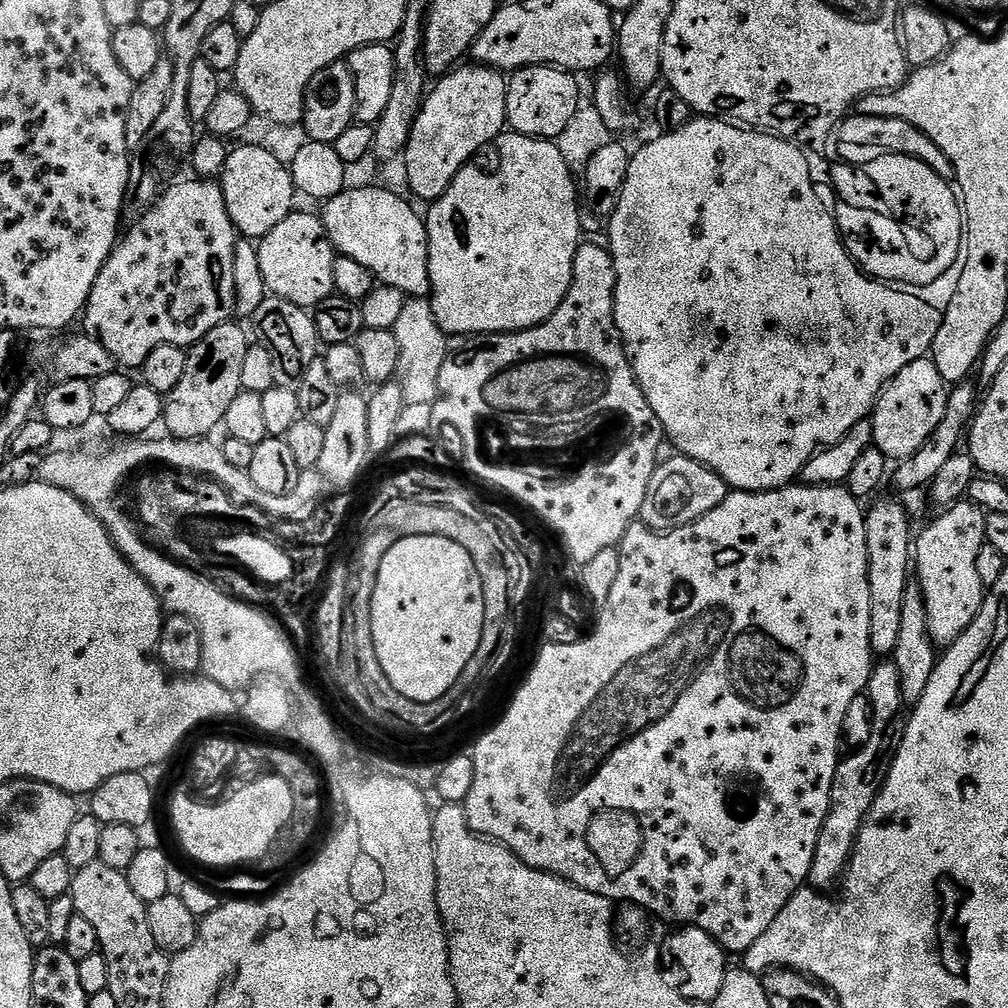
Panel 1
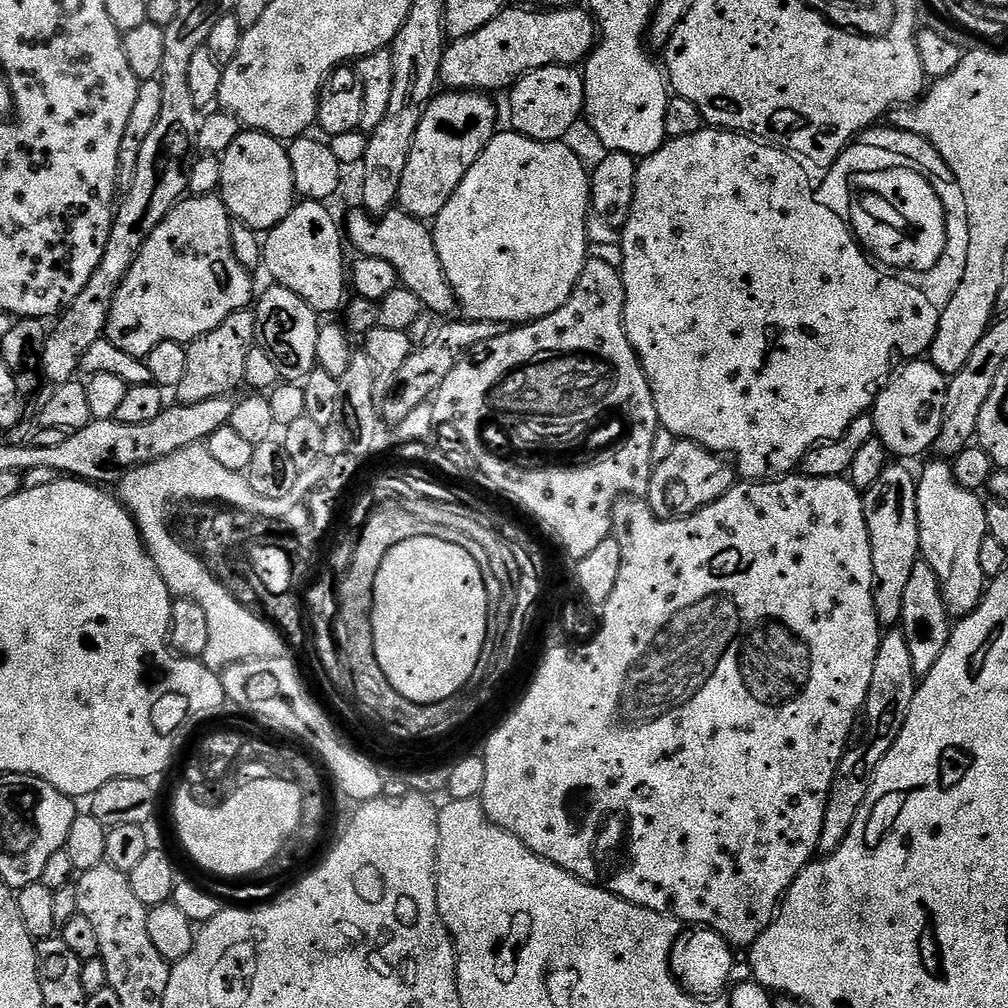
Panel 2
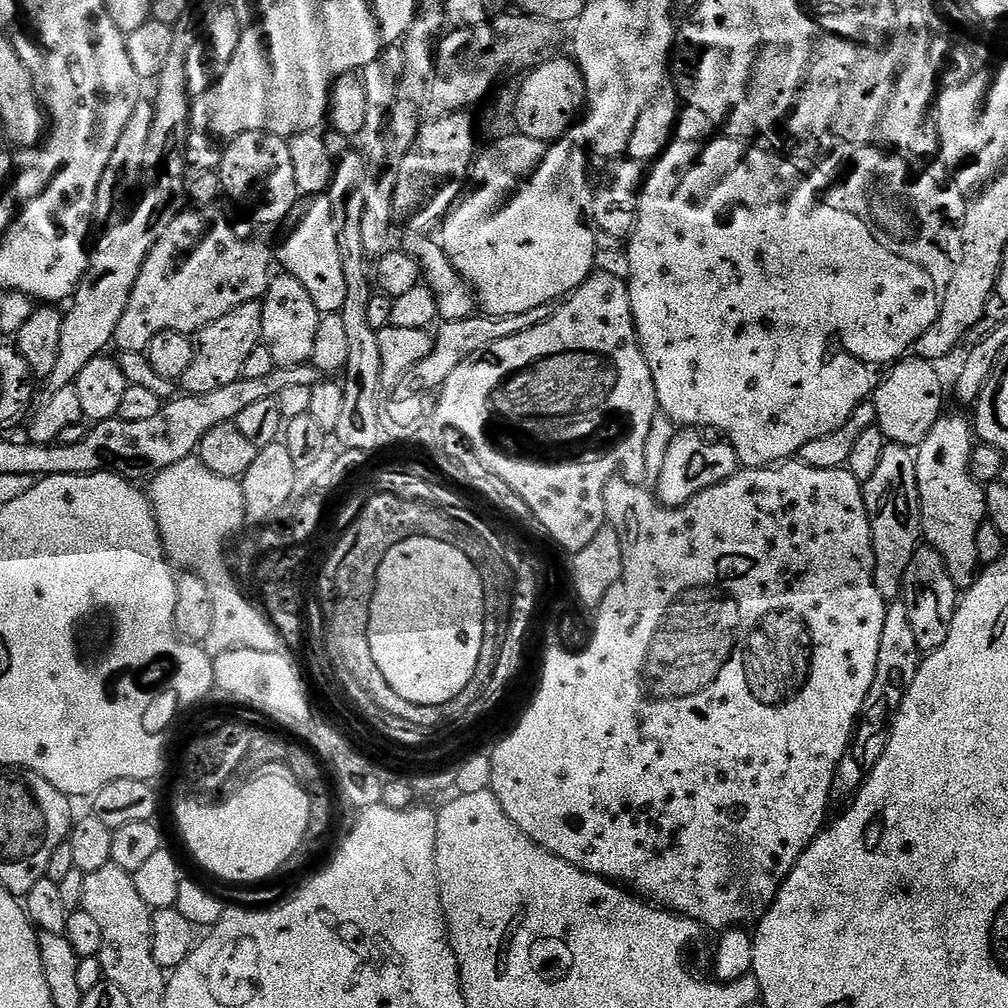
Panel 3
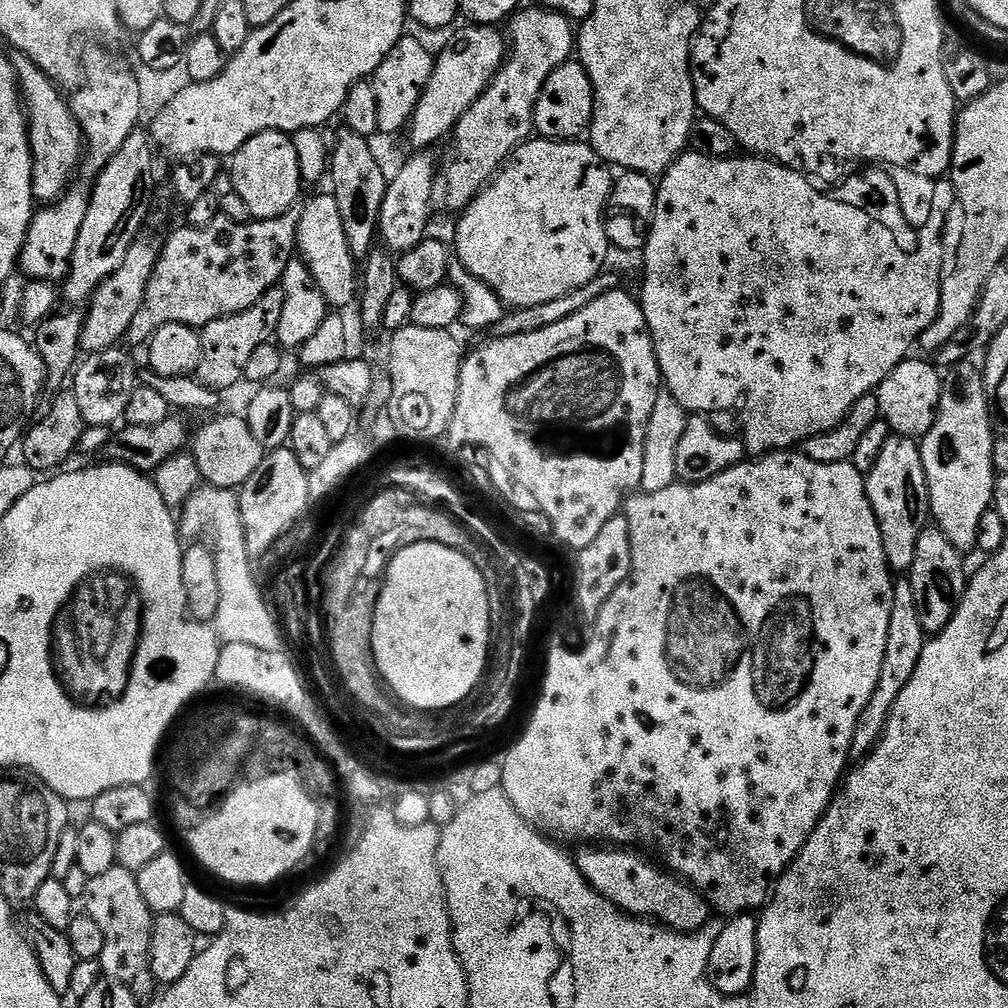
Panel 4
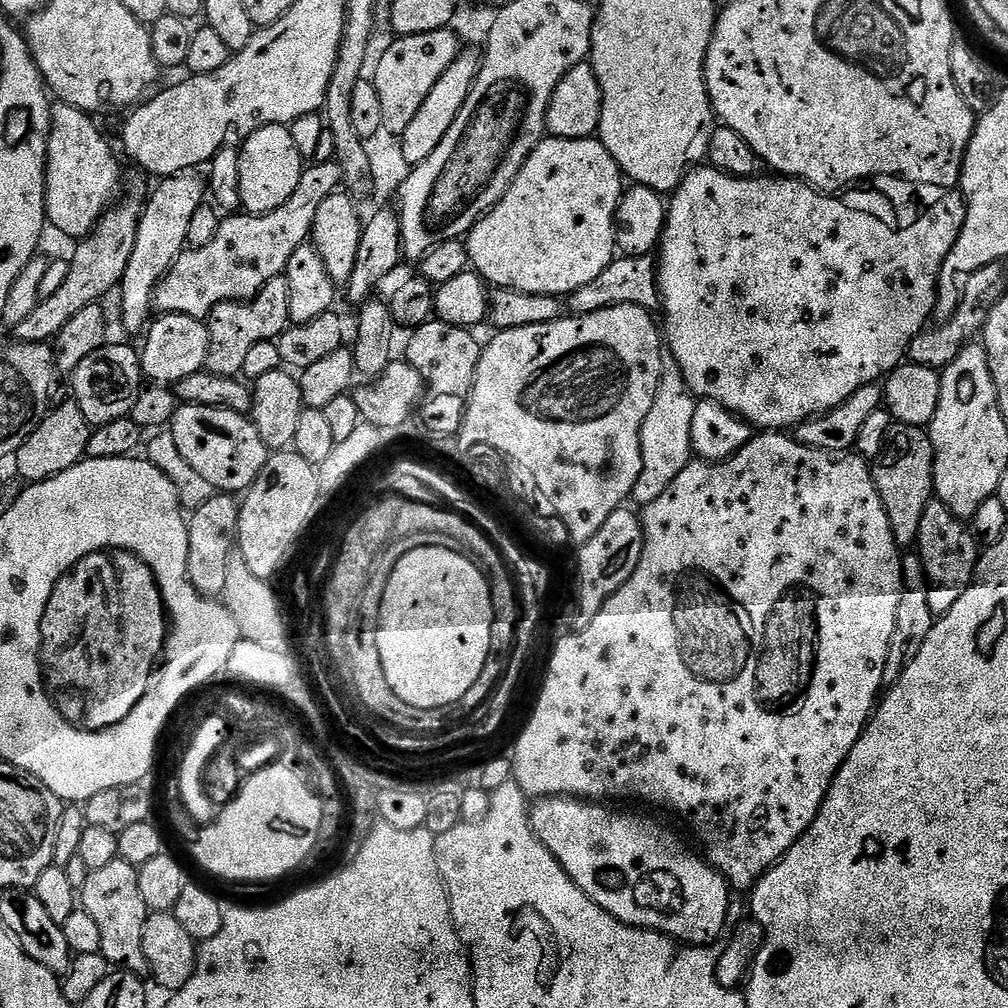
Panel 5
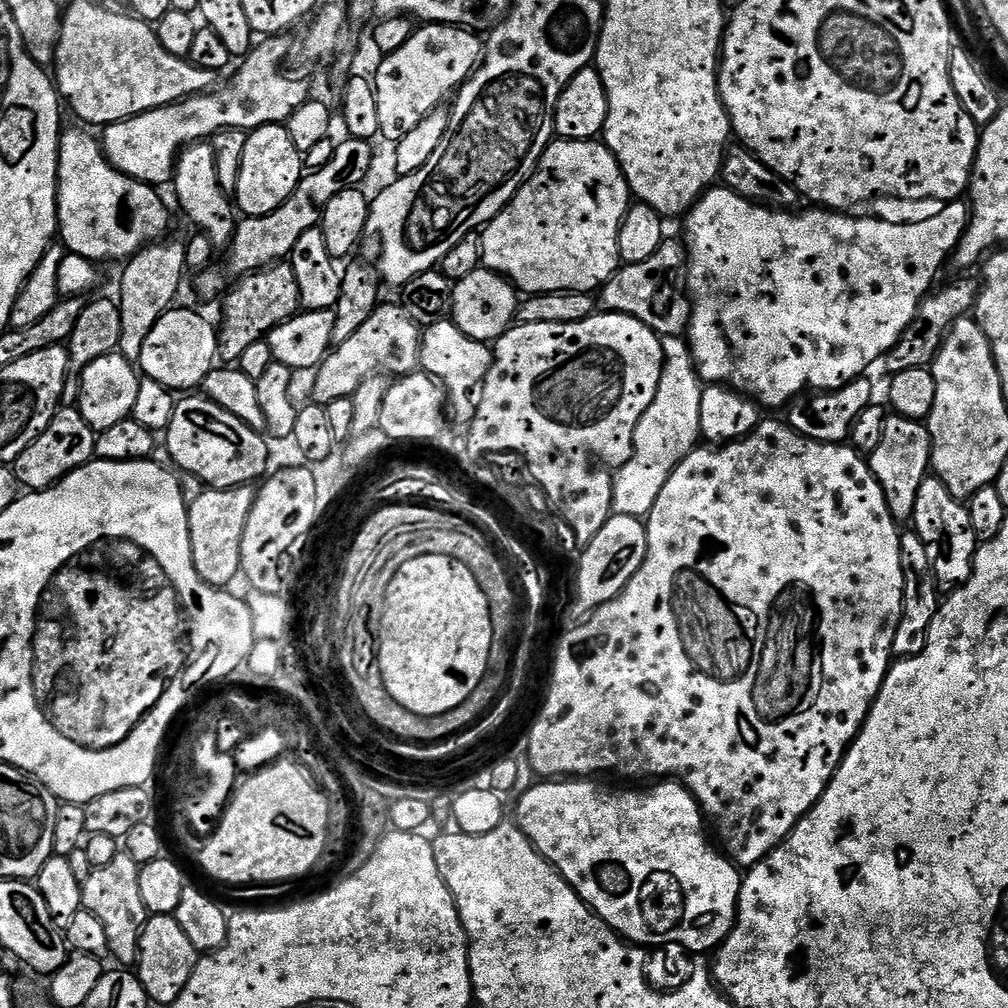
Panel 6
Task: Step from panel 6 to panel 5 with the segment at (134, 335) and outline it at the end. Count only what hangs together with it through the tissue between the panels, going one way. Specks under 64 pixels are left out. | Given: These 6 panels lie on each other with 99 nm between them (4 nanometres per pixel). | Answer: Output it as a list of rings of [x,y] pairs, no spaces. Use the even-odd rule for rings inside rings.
[[[188,174],[185,176],[179,176],[179,177],[167,177],[166,179],[163,179],[159,184],[158,189],[156,187],[151,191],[151,194],[149,195],[148,199],[145,201],[145,207],[144,212],[140,216],[140,222],[139,222],[139,228],[138,228],[138,234],[135,235],[135,242],[134,242],[134,251],[132,254],[130,254],[130,261],[129,265],[126,268],[126,274],[123,275],[123,278],[121,280],[121,285],[118,289],[118,297],[120,296],[122,300],[122,308],[120,310],[120,320],[122,322],[123,328],[130,334],[138,334],[141,335],[145,328],[147,327],[147,324],[149,323],[149,320],[152,316],[152,309],[154,306],[154,299],[155,299],[155,288],[157,285],[160,284],[161,278],[165,276],[169,272],[169,270],[172,268],[174,261],[177,259],[177,257],[180,256],[180,253],[185,251],[186,245],[187,245],[187,238],[186,233],[188,229],[190,228],[190,221],[192,218],[194,218],[194,213],[196,210],[198,210],[203,203],[205,203],[206,200],[206,188],[203,183],[200,184],[198,181],[195,180],[195,175]]]

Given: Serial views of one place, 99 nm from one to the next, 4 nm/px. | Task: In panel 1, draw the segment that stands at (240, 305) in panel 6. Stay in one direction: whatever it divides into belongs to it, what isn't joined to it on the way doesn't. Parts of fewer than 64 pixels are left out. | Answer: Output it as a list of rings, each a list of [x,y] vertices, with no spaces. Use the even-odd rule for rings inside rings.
[[[237,322],[219,324],[187,349],[186,374],[182,374],[178,386],[164,396],[163,427],[168,427],[167,435],[177,440],[202,440],[211,437],[215,428],[219,429],[226,418],[226,410],[242,390],[242,362],[250,337]]]

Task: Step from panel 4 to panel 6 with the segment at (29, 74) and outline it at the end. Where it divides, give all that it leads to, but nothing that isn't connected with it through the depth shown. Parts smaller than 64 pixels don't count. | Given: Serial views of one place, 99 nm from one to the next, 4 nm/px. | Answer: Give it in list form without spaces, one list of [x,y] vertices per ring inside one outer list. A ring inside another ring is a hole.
[[[65,127],[60,133],[58,182],[56,183],[56,226],[58,240],[68,252],[93,262],[120,260],[127,262],[144,248],[163,241],[168,232],[168,208],[151,184],[143,184],[122,174],[108,161],[104,145],[83,127]]]

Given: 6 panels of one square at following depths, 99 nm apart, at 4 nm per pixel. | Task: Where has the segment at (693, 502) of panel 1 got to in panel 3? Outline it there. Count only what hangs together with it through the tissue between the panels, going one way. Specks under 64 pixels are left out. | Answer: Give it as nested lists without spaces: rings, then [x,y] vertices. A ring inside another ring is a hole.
[[[680,430],[677,431],[674,442],[670,442],[662,474],[654,481],[654,495],[667,508],[681,508],[702,494],[702,490],[710,490],[710,486],[729,480],[741,467],[740,457],[731,444],[719,439],[707,440],[704,436],[707,435],[700,430]]]

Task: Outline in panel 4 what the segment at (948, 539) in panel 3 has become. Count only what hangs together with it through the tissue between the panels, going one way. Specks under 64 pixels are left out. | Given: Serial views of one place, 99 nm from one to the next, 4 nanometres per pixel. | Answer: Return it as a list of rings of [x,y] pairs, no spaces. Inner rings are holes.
[[[965,362],[947,369],[942,380],[944,389],[940,395],[936,421],[919,441],[922,466],[926,470],[928,483],[928,510],[931,519],[935,527],[940,528],[942,534],[946,534],[946,538],[950,538],[950,542],[962,554],[968,554],[968,551],[976,548],[978,522],[982,519],[982,514],[992,507],[994,482],[998,475],[994,466],[994,442],[997,433],[992,432],[993,417],[990,415],[990,401],[984,389],[984,373],[974,365],[975,363]]]

